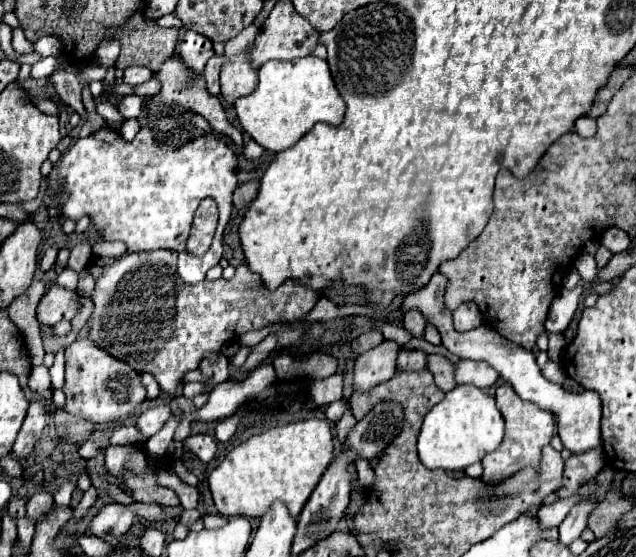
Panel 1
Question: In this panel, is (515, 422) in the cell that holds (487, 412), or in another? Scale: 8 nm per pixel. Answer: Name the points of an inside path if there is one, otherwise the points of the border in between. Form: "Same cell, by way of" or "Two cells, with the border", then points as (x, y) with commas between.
Two cells, with the border (481, 462), (489, 453), (494, 452), (494, 450), (500, 447), (505, 436), (505, 422), (493, 394)

